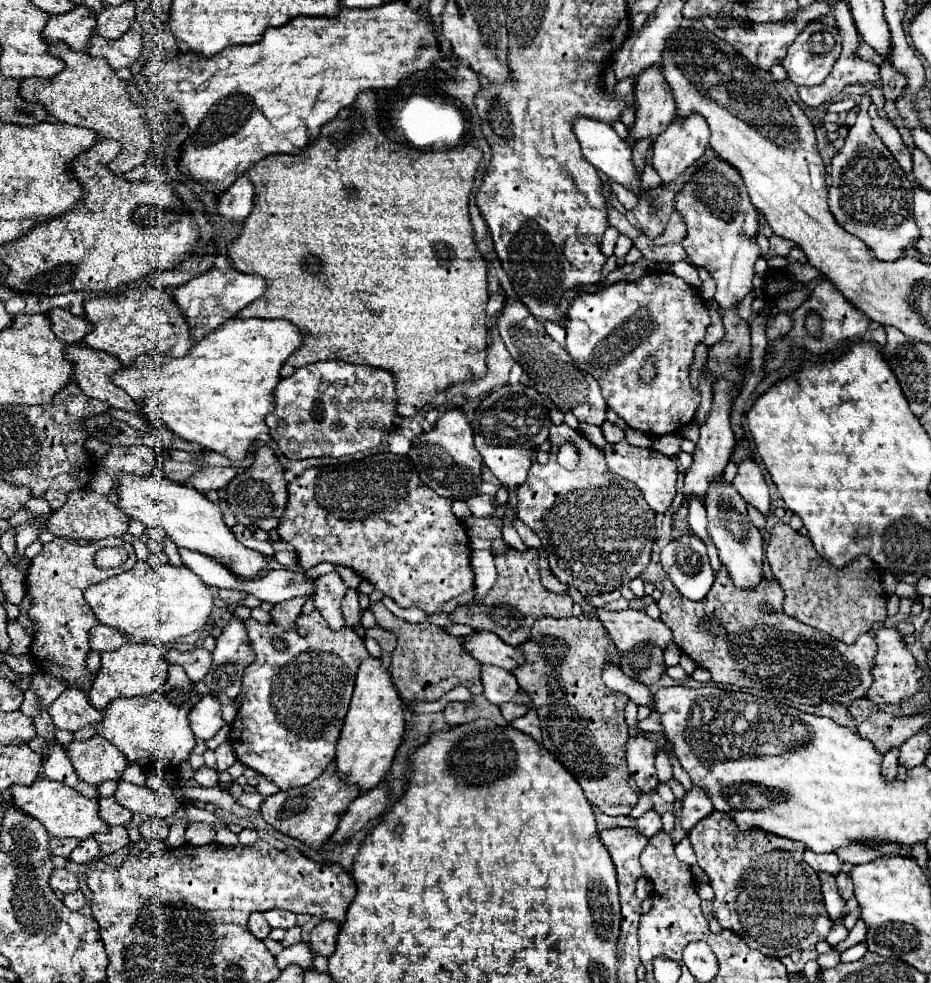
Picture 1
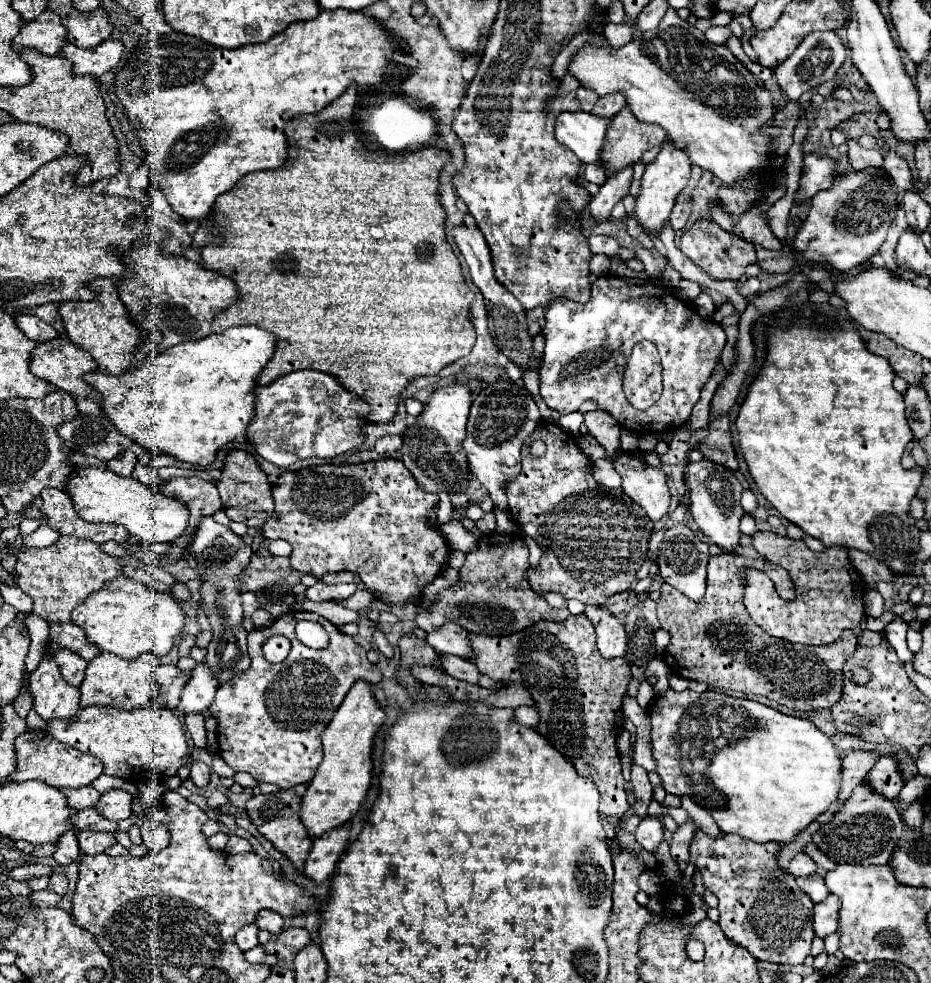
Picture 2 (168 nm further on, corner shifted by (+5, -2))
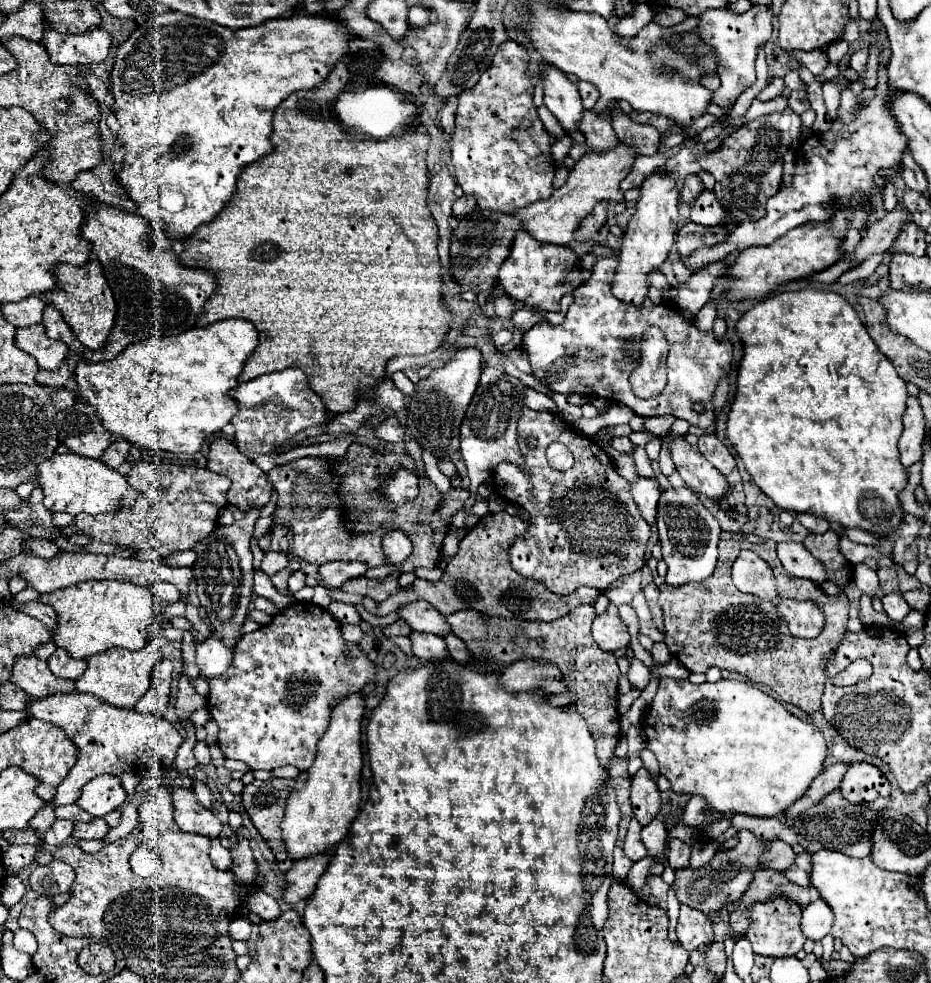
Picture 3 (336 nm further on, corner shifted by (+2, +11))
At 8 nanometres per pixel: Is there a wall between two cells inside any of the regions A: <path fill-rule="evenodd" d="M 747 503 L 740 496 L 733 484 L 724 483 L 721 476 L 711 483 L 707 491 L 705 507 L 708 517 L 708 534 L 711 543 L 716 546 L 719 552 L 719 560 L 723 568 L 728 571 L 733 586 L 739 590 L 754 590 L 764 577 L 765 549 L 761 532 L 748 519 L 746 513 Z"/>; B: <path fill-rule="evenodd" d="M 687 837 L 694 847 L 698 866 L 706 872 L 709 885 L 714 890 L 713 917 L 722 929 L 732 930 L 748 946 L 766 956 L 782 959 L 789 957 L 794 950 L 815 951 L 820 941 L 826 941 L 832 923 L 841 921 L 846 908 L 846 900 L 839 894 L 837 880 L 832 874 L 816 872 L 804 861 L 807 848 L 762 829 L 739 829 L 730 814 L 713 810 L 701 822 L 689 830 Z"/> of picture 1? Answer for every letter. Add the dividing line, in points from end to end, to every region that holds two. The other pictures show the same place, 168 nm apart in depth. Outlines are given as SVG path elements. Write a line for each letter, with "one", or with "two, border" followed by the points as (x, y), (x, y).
A: one
B: two, border (819, 873), (818, 880), (820, 882), (823, 904), (832, 922)

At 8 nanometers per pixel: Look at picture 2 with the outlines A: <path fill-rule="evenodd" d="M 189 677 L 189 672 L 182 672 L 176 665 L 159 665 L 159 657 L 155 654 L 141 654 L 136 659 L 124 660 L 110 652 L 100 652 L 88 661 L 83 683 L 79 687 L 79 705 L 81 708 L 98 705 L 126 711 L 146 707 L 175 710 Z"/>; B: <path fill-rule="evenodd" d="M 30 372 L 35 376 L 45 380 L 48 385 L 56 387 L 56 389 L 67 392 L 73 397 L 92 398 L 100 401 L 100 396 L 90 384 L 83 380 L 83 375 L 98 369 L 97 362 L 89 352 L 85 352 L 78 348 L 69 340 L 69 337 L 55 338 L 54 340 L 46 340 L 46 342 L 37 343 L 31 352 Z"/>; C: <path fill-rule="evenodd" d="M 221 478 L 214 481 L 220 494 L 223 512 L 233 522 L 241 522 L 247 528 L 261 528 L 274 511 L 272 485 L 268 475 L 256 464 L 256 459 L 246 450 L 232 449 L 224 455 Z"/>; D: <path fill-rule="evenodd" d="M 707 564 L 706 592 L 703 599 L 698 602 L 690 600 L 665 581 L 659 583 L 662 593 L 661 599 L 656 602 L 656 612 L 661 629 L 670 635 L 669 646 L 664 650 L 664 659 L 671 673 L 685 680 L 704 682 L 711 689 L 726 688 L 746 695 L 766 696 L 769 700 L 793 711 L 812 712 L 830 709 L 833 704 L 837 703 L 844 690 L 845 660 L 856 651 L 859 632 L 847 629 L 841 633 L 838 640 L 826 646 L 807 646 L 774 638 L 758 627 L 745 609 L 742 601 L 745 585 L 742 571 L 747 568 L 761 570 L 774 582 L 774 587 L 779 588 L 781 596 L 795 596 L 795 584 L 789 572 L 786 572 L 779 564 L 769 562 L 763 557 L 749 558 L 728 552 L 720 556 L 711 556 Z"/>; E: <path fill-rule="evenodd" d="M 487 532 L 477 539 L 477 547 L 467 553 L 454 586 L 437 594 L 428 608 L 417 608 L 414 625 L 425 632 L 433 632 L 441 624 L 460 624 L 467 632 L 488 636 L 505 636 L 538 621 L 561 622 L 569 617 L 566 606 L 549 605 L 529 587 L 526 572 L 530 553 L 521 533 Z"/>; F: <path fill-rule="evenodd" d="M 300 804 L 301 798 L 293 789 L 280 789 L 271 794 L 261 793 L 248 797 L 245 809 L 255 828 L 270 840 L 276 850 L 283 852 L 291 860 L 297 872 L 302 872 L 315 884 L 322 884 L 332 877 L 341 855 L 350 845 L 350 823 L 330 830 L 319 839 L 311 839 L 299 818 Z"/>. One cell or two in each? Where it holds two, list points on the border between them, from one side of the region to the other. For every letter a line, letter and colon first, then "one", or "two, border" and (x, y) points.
A: two, border (160, 665), (154, 671), (157, 692), (147, 703), (148, 706)
B: one
C: one
D: one
E: one
F: two, border (314, 839), (304, 861), (302, 872)

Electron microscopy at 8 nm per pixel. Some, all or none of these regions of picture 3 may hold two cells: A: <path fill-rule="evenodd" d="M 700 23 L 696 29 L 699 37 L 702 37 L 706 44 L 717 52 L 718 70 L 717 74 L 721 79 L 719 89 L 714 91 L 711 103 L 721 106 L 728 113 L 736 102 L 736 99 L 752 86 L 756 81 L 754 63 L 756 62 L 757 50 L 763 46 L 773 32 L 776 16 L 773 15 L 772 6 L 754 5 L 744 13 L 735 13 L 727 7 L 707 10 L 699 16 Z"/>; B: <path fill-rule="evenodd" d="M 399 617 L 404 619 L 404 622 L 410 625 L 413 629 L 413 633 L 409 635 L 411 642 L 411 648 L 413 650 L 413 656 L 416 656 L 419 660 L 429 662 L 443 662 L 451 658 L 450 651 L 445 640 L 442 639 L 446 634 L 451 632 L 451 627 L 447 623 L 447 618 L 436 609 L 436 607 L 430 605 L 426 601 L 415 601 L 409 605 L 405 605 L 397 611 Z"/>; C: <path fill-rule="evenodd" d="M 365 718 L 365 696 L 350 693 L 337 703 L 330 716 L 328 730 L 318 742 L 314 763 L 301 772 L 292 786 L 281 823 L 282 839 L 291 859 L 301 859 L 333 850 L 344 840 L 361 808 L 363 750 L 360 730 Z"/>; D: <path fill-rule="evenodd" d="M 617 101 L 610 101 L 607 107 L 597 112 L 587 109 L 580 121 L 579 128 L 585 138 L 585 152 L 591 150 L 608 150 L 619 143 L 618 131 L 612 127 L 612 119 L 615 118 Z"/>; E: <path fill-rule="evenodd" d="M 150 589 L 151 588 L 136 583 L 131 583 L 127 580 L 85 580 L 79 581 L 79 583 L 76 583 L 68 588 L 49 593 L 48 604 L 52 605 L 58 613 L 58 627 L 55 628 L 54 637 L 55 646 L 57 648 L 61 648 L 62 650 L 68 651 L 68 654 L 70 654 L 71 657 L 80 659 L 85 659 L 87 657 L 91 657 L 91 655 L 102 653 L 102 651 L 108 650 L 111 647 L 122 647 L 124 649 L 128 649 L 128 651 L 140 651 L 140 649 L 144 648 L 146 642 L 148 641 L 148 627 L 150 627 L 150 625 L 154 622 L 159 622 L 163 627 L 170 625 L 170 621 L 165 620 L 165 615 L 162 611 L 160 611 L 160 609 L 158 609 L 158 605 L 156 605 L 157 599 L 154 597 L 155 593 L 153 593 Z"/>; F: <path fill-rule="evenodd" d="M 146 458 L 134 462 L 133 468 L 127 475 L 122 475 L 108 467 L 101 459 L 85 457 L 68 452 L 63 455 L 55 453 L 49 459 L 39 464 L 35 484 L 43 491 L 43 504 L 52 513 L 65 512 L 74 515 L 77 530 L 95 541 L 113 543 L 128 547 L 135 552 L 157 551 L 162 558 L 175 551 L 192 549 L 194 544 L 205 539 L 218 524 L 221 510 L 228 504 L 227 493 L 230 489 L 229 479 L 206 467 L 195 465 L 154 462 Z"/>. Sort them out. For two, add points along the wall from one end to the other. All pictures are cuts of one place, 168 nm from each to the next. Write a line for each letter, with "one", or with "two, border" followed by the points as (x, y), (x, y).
A: one
B: two, border (413, 631), (429, 632), (442, 637)
C: one
D: one
E: one
F: two, border (127, 475), (127, 480), (139, 491), (129, 509), (95, 514), (82, 511), (74, 516)

